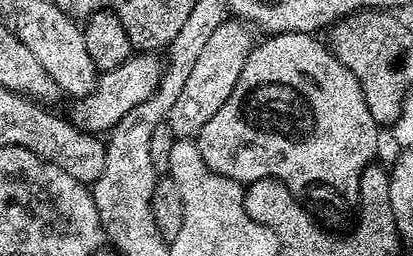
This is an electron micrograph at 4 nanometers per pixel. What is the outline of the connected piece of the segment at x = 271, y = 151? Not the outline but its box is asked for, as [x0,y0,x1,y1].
[196,32,380,196]

